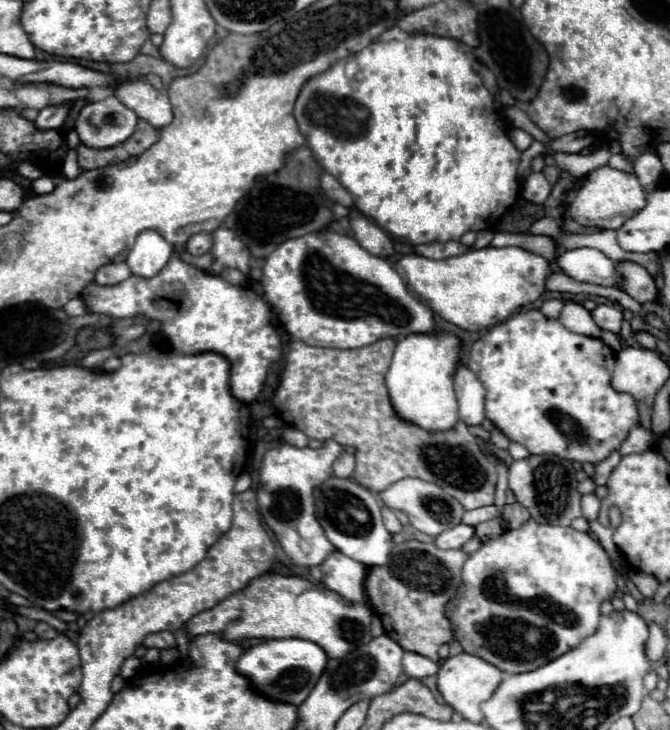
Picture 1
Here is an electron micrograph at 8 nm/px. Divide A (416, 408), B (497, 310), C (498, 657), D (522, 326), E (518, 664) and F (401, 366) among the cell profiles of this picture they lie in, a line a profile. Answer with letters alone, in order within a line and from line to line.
A F
B
C E
D

